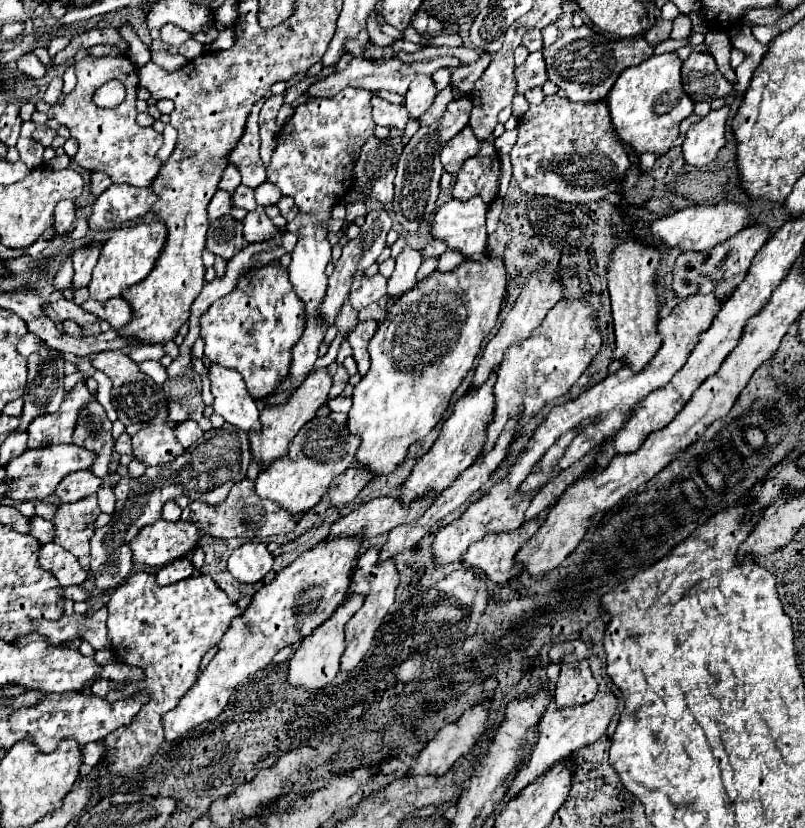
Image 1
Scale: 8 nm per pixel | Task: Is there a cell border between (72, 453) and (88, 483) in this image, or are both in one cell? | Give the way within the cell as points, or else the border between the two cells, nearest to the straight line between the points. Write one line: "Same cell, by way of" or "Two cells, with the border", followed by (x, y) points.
Two cells, with the border (55, 494), (58, 484), (68, 474), (78, 470), (91, 469)

